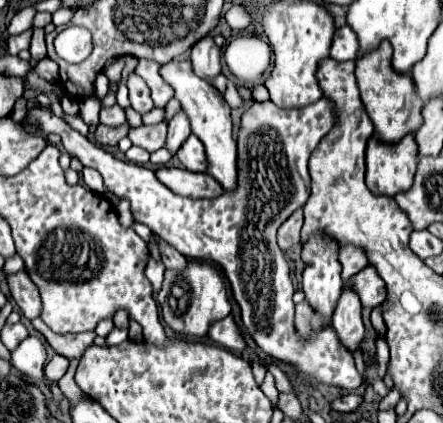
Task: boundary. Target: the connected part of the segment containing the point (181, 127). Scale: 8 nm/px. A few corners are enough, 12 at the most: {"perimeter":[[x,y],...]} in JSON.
{"perimeter":[[180,111],[168,123],[166,149],[176,155],[190,135],[190,123]]}

